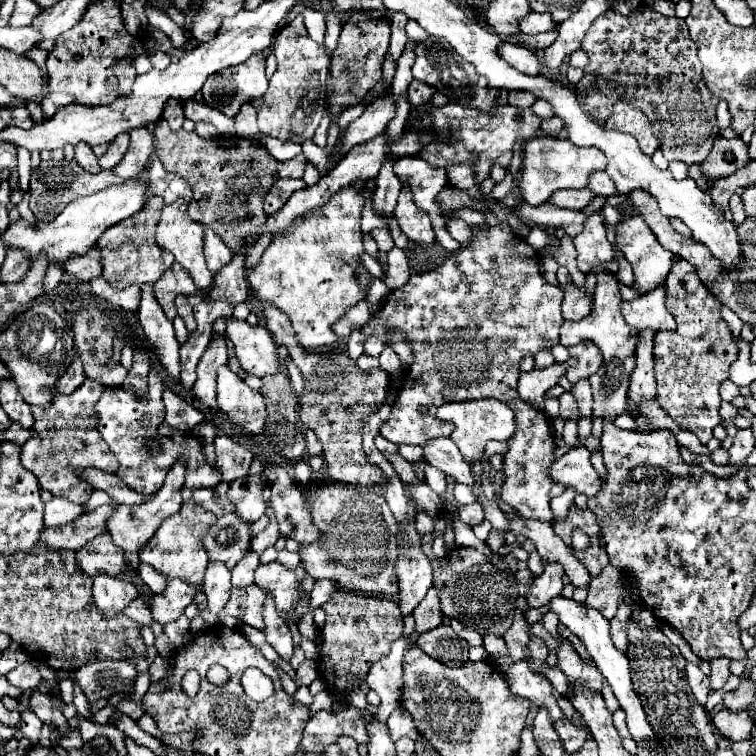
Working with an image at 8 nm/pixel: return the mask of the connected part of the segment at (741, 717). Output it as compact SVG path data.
M722 708L718 710L714 716L712 716L712 722L714 726L732 742L738 742L738 740L750 740L750 732L752 732L752 718L746 710L738 710L738 712L732 712L728 708Z

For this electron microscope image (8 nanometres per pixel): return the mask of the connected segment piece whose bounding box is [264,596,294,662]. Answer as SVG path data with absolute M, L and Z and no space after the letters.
M270 596L266 598L266 604L264 604L264 622L266 622L264 634L266 634L268 644L280 654L282 660L290 662L290 658L292 658L292 654L294 654L292 632L290 632L286 620L278 616L278 612L276 612Z

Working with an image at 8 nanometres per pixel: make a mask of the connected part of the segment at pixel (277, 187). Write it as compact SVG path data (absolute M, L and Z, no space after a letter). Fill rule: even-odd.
M292 178L278 180L278 182L270 188L268 196L264 198L264 210L266 210L266 214L268 214L268 216L276 214L276 212L288 202L288 198L290 198L296 190L302 190L304 186L306 186L304 180L292 180Z

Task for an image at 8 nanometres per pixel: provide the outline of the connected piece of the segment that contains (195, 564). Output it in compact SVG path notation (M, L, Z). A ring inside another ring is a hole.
M193 502L182 506L180 514L170 516L168 520L162 522L162 526L156 530L152 540L144 546L140 552L140 562L150 564L154 570L168 578L180 578L192 586L204 586L204 572L208 566L208 554L204 550L204 536L208 528L216 522L217 517L209 511L205 511L201 506Z

